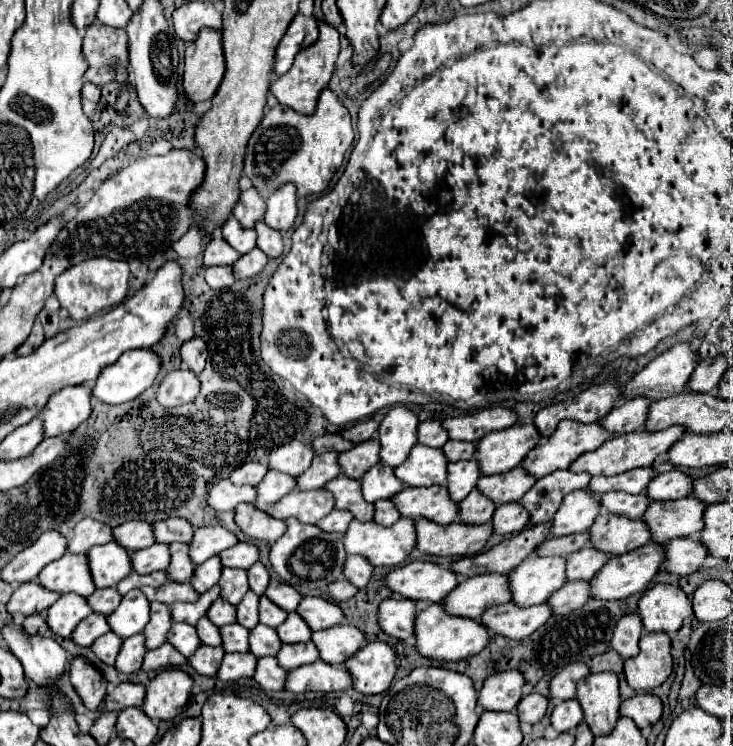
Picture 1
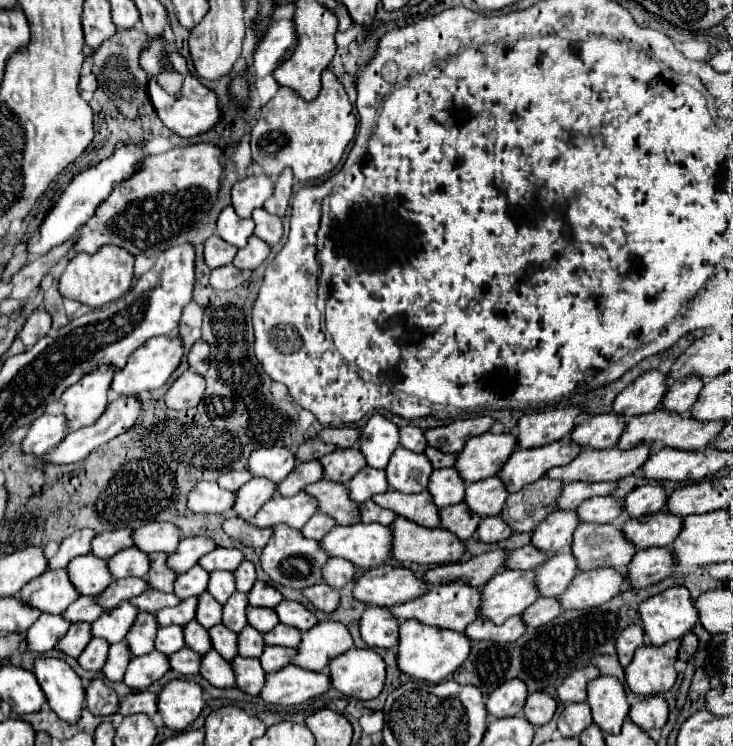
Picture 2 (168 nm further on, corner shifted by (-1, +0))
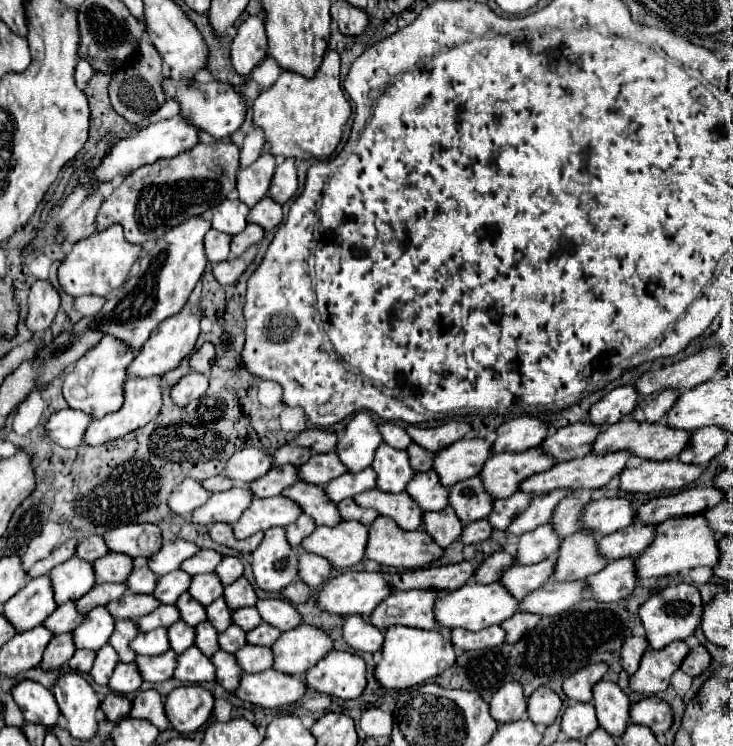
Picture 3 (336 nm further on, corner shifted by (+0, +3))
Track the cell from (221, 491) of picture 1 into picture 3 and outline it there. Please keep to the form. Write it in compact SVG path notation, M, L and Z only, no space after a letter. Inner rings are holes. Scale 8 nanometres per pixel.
M182 480L180 484L174 486L168 498L168 506L172 512L180 516L188 516L194 508L200 508L202 504L206 504L208 498L210 498L210 492L204 492L204 488L200 488L200 482Z

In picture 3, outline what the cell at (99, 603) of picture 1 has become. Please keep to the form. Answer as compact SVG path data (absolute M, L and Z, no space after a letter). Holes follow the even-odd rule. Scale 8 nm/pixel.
M64 604L60 608L56 608L46 620L44 620L44 628L48 628L54 636L64 634L64 632L72 632L72 628L76 628L76 624L80 624L84 616L80 612L76 612L76 604Z

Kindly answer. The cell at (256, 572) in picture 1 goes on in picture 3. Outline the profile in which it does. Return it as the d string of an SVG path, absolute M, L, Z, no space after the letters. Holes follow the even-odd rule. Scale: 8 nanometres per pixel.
M224 556L214 572L220 578L220 582L224 586L228 586L228 584L232 584L232 580L238 580L242 576L242 570L244 568L236 556Z

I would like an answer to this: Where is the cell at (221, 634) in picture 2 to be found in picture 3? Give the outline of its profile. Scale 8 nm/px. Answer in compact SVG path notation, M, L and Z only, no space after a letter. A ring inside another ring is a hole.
M204 620L196 626L196 640L194 640L194 646L204 654L204 656L212 656L212 652L220 650L218 644L216 644L216 636L218 632Z

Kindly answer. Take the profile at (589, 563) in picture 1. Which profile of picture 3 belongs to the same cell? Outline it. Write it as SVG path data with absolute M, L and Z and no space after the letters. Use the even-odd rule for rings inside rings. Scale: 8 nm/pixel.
M542 560L532 566L514 564L500 576L500 584L516 600L522 600L528 592L532 592L532 588L540 588L540 584L548 582L548 576L552 574L552 562L554 560Z

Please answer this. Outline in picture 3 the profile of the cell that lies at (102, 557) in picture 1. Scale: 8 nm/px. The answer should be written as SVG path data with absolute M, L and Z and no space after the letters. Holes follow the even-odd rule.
M70 558L64 564L58 564L50 572L54 600L58 606L82 598L94 586L92 564L80 558Z

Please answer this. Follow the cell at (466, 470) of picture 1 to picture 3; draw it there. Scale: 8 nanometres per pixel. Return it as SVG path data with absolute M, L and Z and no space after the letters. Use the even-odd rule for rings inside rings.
M428 470L422 474L416 474L408 486L406 492L412 496L412 500L424 510L424 512L432 512L432 510L440 510L448 506L448 490L444 486L440 486L440 480L436 476L436 472Z

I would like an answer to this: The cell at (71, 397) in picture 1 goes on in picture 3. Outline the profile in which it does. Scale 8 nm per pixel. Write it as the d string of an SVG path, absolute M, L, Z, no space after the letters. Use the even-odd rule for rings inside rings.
M102 336L100 342L90 348L80 360L76 360L64 376L64 398L70 408L92 412L94 418L116 412L124 404L124 382L128 378L126 368L134 360L132 348L116 336Z

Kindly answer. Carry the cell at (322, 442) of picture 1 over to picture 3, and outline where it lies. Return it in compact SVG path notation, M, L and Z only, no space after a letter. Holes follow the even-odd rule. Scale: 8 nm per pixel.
M288 442L288 444L280 446L280 448L272 454L272 464L276 464L276 466L278 466L278 464L294 464L294 466L300 466L300 464L308 462L310 456L312 456L310 450L300 448L298 444Z

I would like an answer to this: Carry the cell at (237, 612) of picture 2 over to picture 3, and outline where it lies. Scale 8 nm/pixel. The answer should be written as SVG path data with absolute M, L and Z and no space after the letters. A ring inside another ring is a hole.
M218 598L210 606L206 606L206 616L208 616L208 622L218 632L224 632L224 628L232 624L232 610L224 604L224 598Z

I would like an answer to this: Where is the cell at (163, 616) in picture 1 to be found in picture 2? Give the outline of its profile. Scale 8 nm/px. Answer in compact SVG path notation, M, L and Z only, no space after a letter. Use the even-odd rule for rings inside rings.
M141 611L137 615L137 623L133 623L129 635L127 635L127 645L133 655L145 655L155 649L155 635L157 635L157 617Z

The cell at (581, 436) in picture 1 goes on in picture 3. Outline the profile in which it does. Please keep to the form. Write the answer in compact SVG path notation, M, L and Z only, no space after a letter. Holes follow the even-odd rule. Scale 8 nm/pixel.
M532 448L528 452L502 452L490 456L480 472L484 490L492 498L508 498L518 492L520 482L530 478L532 474L544 472L554 466L550 456L544 456L540 448Z

